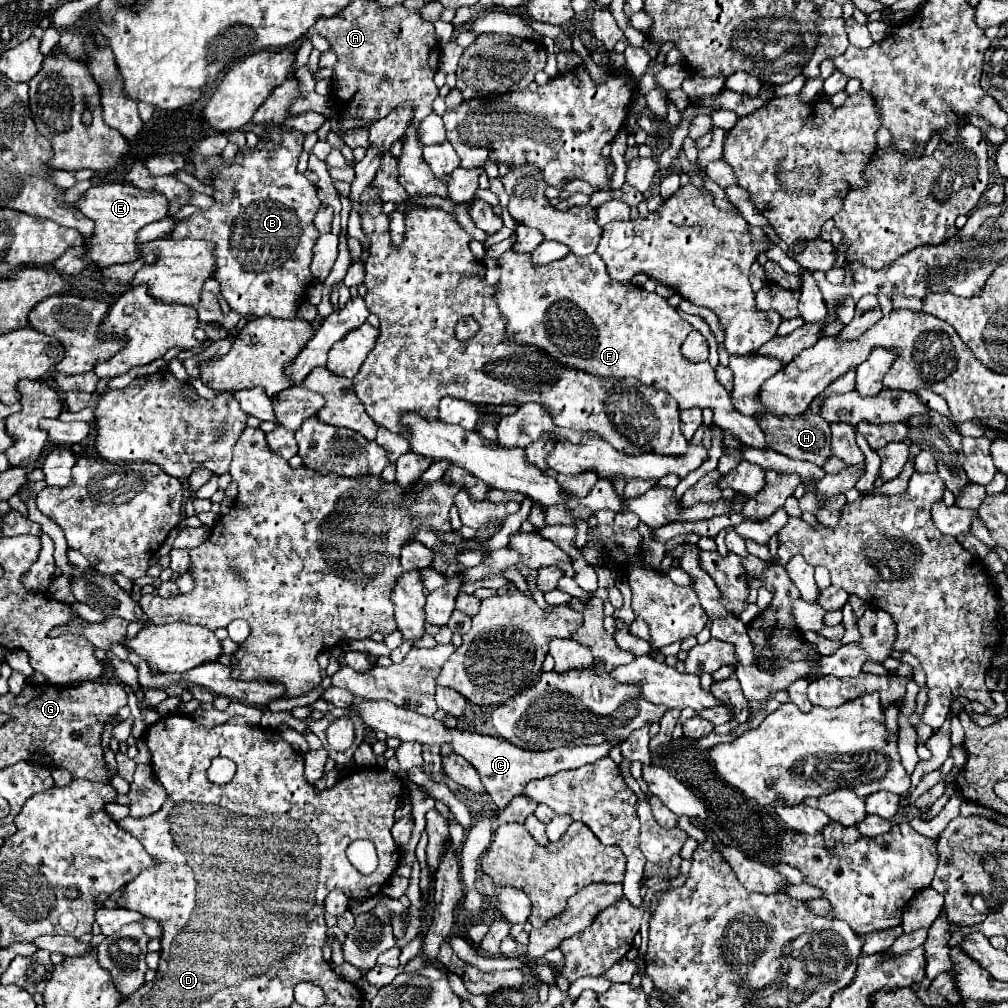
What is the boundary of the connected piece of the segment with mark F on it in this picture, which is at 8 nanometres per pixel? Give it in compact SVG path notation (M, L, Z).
M506 251L500 257L500 281L498 291L494 295L500 315L506 319L506 335L508 339L520 343L520 345L532 345L542 349L552 361L584 371L596 377L606 379L626 379L634 377L640 383L646 383L648 387L656 387L662 391L668 391L682 409L704 409L710 407L714 411L714 425L720 429L732 431L742 443L750 447L764 449L768 447L764 439L764 431L756 427L756 421L752 417L740 415L730 401L728 391L718 383L716 373L708 361L704 363L688 363L684 361L680 353L680 345L686 339L686 335L692 331L692 325L684 321L674 307L668 305L664 297L658 293L648 293L644 287L638 287L634 283L618 283L606 273L606 265L600 259L598 253L592 253L588 257L578 257L568 253L564 259L558 259L556 263L548 265L534 265L530 261L528 253L514 253Z

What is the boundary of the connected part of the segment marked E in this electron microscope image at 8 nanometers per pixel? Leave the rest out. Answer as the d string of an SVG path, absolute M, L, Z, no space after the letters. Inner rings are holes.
M106 183L106 185L94 185L90 187L78 201L76 209L94 221L94 233L86 241L86 253L84 259L88 265L94 265L96 269L104 269L116 263L128 263L138 257L136 249L136 233L140 227L164 219L168 211L168 201L164 195L144 191L126 183Z

